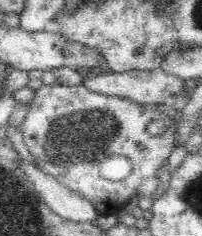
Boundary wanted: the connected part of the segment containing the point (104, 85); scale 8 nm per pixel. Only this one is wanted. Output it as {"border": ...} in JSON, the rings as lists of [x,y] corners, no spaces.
{"border":[[[137,71],[125,73],[87,73],[82,77],[88,91],[107,96],[116,96],[140,105],[163,104],[171,95],[180,95],[184,81],[165,71]]]}

